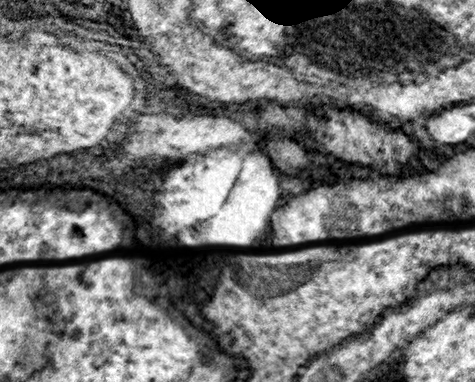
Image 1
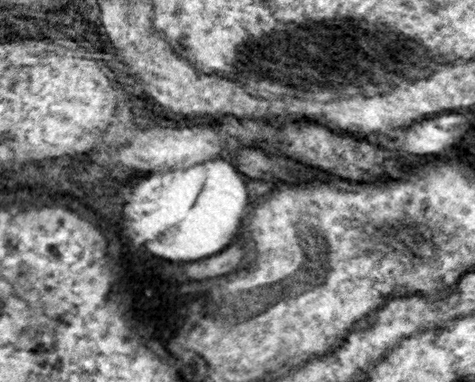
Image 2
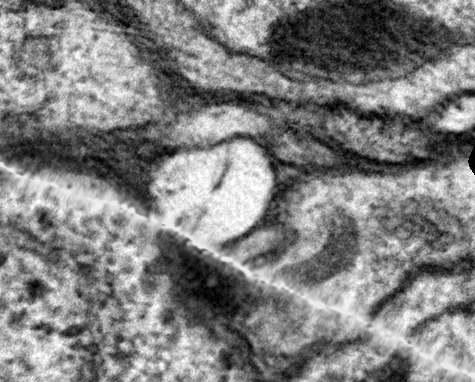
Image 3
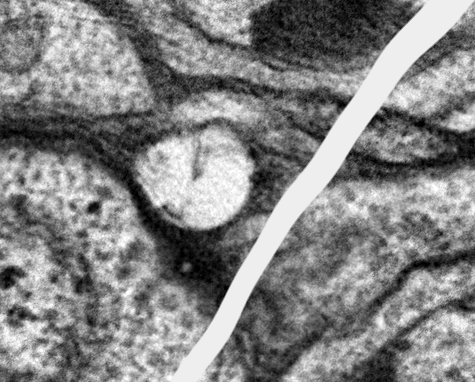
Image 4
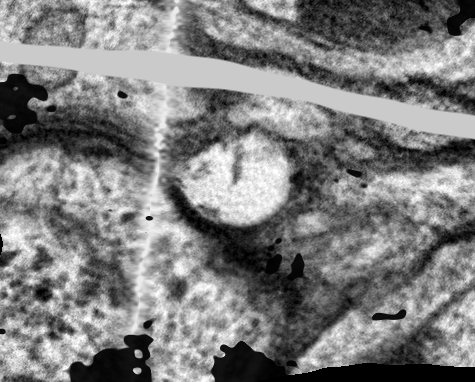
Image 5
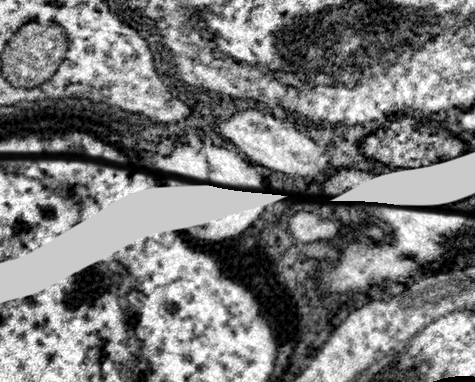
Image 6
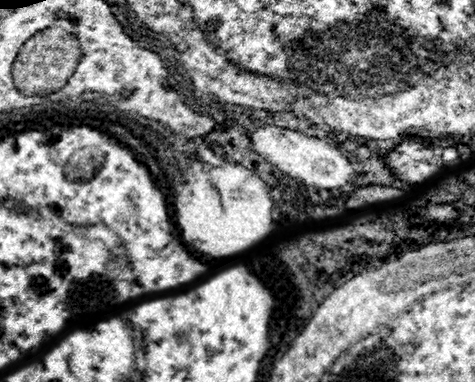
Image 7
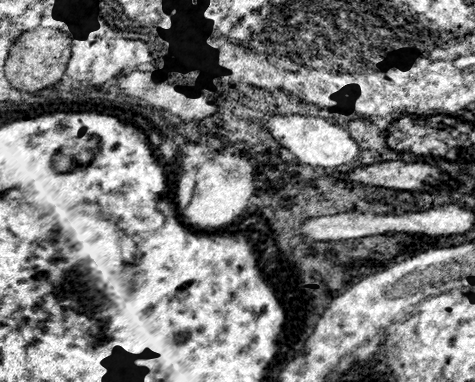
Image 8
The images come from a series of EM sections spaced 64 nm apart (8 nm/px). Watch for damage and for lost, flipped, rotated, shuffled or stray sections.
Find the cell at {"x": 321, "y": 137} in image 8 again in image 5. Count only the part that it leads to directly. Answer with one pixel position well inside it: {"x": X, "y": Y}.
{"x": 291, "y": 116}

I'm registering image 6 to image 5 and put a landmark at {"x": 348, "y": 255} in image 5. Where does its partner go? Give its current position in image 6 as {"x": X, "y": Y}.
{"x": 331, "y": 273}

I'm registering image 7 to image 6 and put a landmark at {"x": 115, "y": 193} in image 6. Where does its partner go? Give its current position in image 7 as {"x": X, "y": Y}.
{"x": 130, "y": 246}

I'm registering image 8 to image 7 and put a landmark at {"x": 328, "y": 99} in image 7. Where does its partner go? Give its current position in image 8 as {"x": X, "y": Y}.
{"x": 317, "y": 74}

